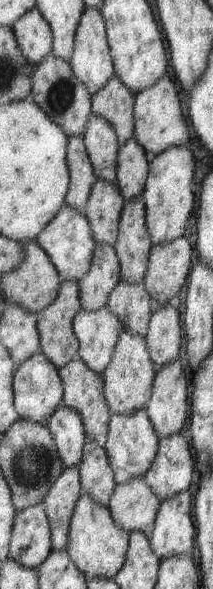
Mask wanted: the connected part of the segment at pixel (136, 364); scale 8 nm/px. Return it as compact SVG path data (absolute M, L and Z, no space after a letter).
M122 329L113 360L102 377L105 381L105 395L112 415L133 415L141 409L146 409L153 395L157 370L150 358L145 338Z

